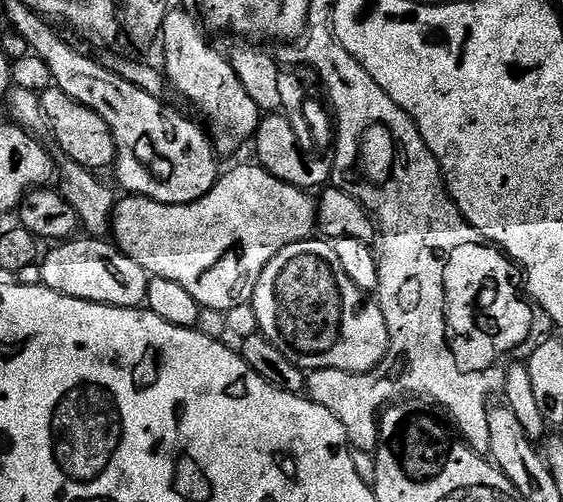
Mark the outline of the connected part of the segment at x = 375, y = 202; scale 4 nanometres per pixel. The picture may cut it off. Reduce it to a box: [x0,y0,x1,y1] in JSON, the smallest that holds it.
[300,38,535,454]

